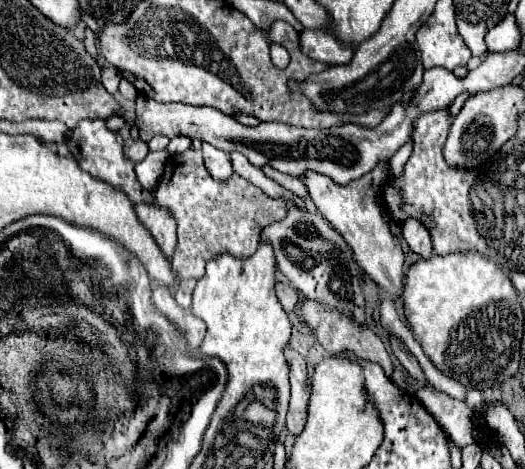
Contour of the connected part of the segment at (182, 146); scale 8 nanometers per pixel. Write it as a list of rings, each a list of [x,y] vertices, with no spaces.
[[[180,136],[180,138],[170,140],[170,144],[168,144],[168,152],[170,152],[172,156],[174,156],[174,154],[182,154],[182,152],[186,152],[190,146],[192,146],[192,142],[190,142],[188,138]]]

